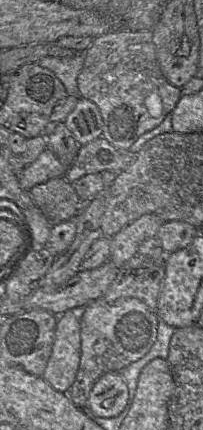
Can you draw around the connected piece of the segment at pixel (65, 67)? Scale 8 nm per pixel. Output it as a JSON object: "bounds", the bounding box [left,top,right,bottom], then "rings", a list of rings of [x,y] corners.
{"bounds":[37,52,85,97],"rings":[[[75,52],[73,56],[52,57],[47,56],[40,59],[37,64],[52,71],[63,83],[67,95],[80,97],[78,88],[78,77],[85,62],[84,52]]]}

